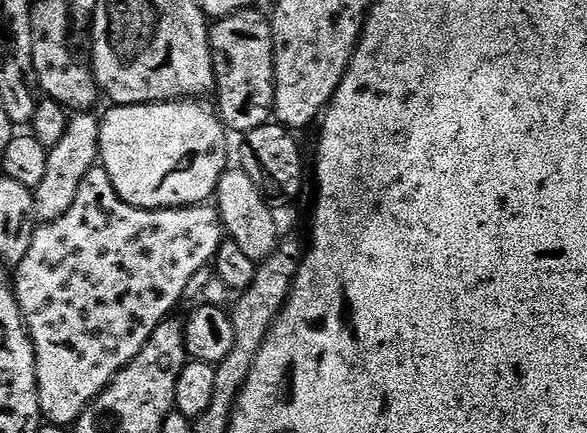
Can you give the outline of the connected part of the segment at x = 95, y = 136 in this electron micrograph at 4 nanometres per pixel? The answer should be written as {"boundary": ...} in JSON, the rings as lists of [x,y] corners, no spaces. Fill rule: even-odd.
{"boundary":[[[75,112],[67,119],[65,136],[53,149],[47,151],[49,165],[41,184],[33,191],[35,196],[35,217],[40,223],[56,222],[73,208],[73,200],[77,200],[77,188],[81,188],[81,180],[99,162],[99,124],[100,115],[95,112]]]}

